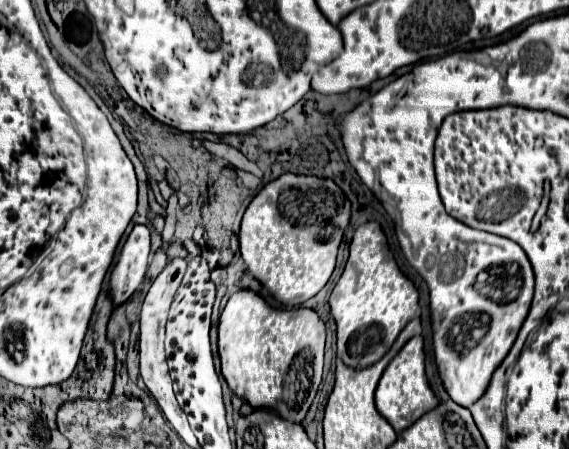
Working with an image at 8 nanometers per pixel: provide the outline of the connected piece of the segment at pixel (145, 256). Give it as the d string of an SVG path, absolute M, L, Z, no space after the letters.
M135 226L129 234L121 256L111 272L111 294L115 306L123 304L143 282L149 260L151 232L147 226Z

